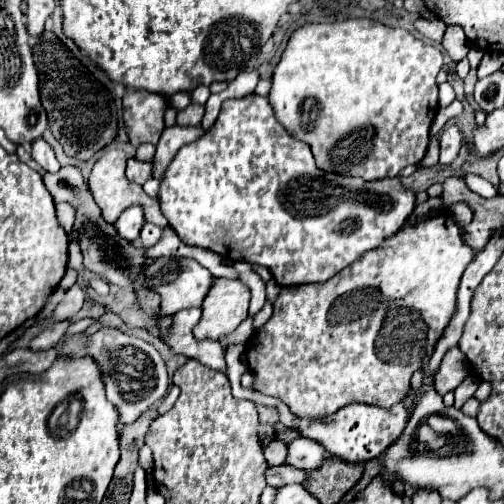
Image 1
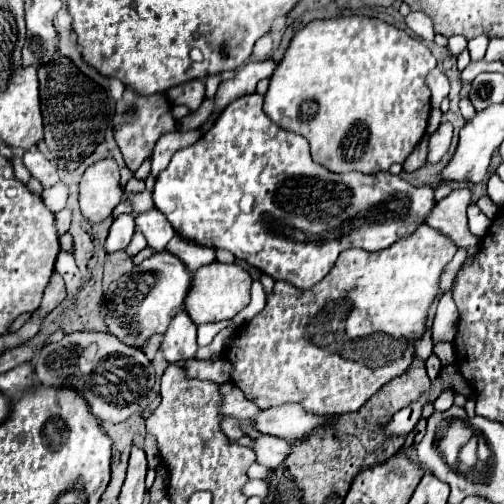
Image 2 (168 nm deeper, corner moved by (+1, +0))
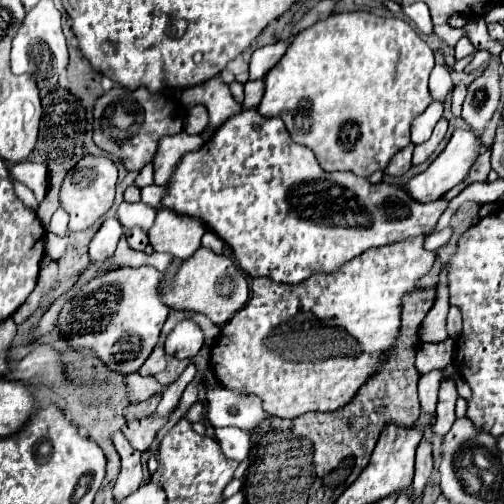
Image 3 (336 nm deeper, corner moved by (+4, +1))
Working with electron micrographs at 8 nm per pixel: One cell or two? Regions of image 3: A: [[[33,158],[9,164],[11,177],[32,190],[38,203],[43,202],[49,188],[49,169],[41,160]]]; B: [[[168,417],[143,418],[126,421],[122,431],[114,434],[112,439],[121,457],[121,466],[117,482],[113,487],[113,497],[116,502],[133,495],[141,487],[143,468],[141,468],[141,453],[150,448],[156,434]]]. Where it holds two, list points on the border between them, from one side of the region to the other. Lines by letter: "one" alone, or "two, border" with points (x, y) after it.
A: one
B: two, border (122, 431), (121, 433), (126, 440), (141, 452)

